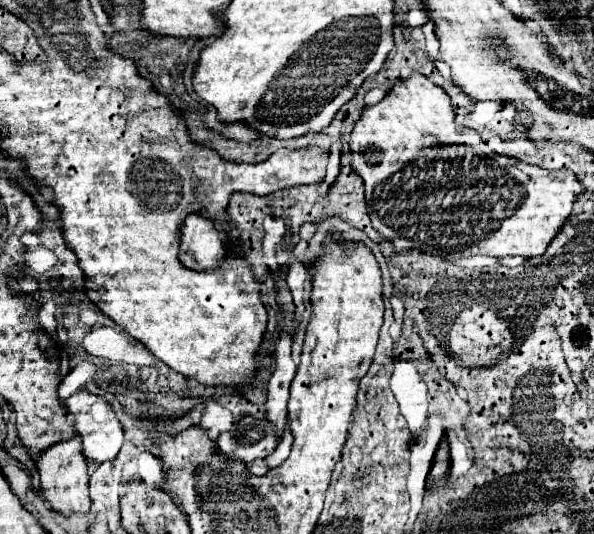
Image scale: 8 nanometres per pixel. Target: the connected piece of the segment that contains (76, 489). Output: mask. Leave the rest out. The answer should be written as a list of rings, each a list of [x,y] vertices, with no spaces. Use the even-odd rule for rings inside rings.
[[[80,438],[58,442],[48,450],[36,456],[36,466],[40,472],[40,486],[42,496],[48,500],[52,510],[58,512],[88,512],[90,510],[90,496],[88,496],[88,472],[86,460],[80,456]]]

